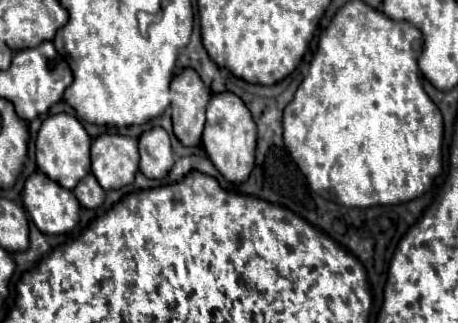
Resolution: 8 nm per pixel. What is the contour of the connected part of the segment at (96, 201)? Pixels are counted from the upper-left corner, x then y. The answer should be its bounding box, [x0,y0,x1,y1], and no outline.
[73,175,105,209]

